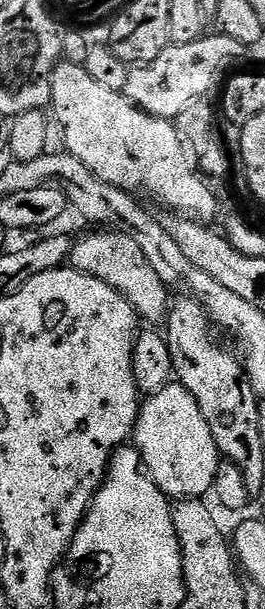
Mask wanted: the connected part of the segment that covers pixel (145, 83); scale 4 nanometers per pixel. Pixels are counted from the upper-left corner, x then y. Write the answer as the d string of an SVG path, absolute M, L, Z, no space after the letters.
M221 34L203 35L200 40L187 44L171 43L170 47L156 54L146 64L131 67L124 89L126 97L150 116L173 121L188 106L203 99L214 88L222 67L240 52L240 46L232 38Z

